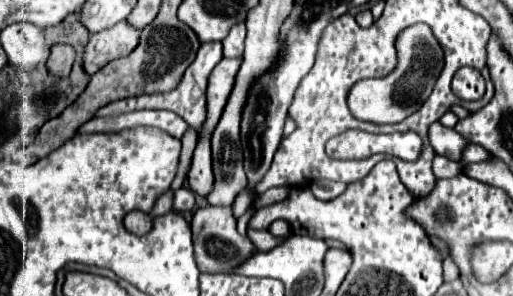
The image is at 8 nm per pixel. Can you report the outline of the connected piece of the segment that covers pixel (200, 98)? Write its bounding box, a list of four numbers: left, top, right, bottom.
[94,42,222,134]

